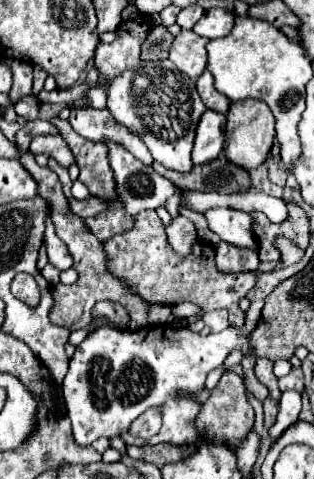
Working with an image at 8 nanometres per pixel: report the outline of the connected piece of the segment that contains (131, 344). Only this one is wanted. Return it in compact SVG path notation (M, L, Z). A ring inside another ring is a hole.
M150 325L135 332L107 326L93 330L83 344L77 346L65 376L65 404L73 422L73 436L77 444L89 446L99 436L119 436L125 444L169 442L195 446L199 442L199 434L195 432L199 404L177 394L201 392L207 374L219 368L233 348L241 348L243 354L245 350L249 352L249 334L241 338L239 332L239 328L227 328L217 334L201 336L187 326L175 328L167 325ZM149 408L159 408L163 418L161 430L149 440L127 434L131 422Z

